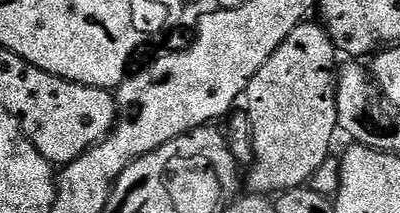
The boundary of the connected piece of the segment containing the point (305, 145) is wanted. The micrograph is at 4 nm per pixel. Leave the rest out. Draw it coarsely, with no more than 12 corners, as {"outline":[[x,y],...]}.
{"outline":[[305,20],[249,80],[256,195],[307,186],[339,130],[337,51]]}

